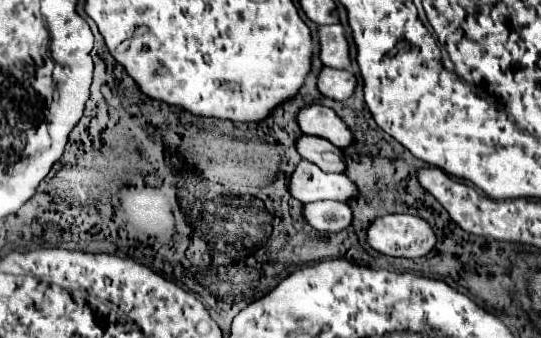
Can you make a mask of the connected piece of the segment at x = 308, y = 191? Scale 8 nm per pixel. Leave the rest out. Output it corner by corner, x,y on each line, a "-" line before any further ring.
301,160
289,176
289,194
303,204
317,200
347,202
357,194
357,186
345,174
327,174
319,166

